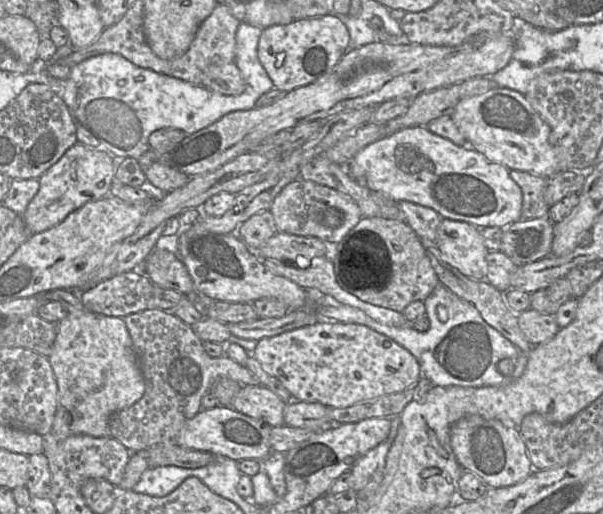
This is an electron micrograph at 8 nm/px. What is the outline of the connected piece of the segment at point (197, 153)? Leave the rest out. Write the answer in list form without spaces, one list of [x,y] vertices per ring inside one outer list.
[[[488,31],[472,35],[457,46],[418,45],[408,42],[402,45],[390,45],[384,42],[366,44],[355,49],[349,49],[329,72],[306,86],[288,92],[282,99],[272,105],[231,112],[212,125],[188,135],[169,150],[156,153],[163,165],[176,169],[190,178],[203,175],[218,169],[243,154],[252,152],[267,137],[302,123],[325,120],[350,109],[376,107],[395,98],[414,98],[421,93],[473,78],[490,77],[511,61],[514,50],[514,33],[501,34]]]

